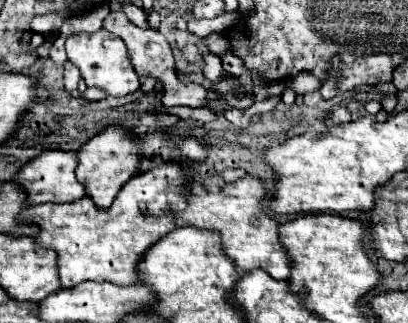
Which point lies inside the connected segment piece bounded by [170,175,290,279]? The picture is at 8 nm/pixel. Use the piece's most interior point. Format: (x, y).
(249, 237)

